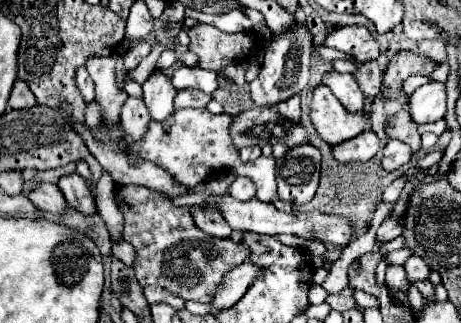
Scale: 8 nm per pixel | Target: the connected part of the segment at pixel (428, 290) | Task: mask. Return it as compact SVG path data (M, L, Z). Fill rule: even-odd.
M426 279L426 281L418 281L418 283L414 283L416 287L418 287L418 291L422 293L422 297L424 299L428 299L426 303L424 303L424 307L428 307L428 305L432 305L432 303L436 303L436 291L434 291L434 285Z

